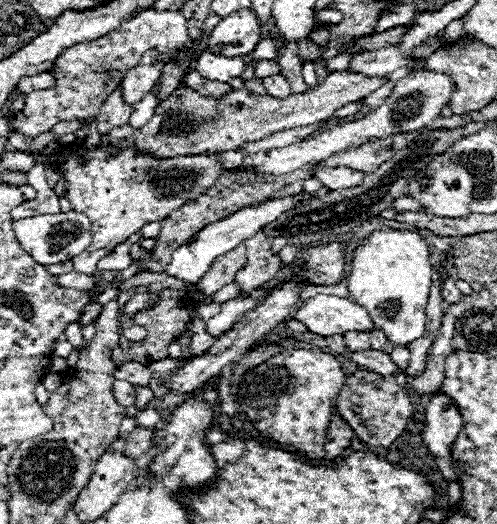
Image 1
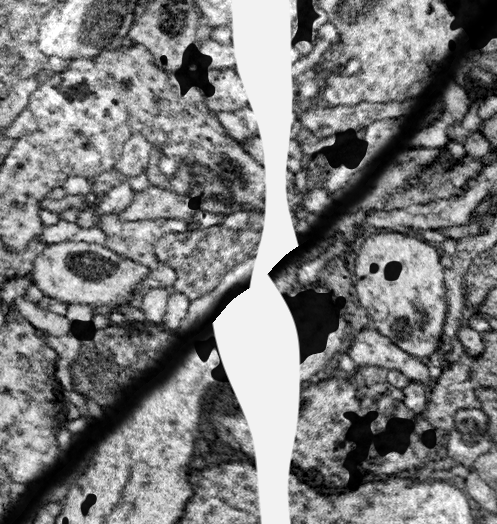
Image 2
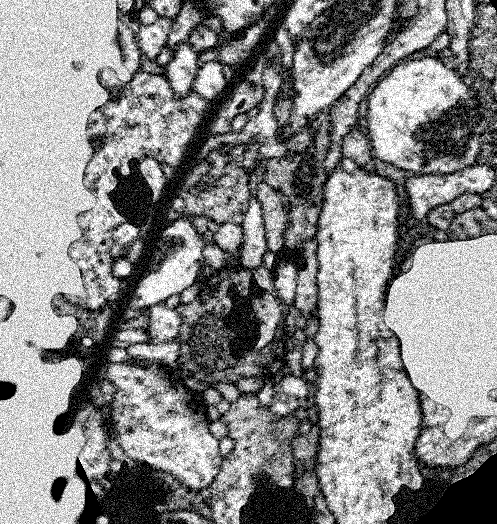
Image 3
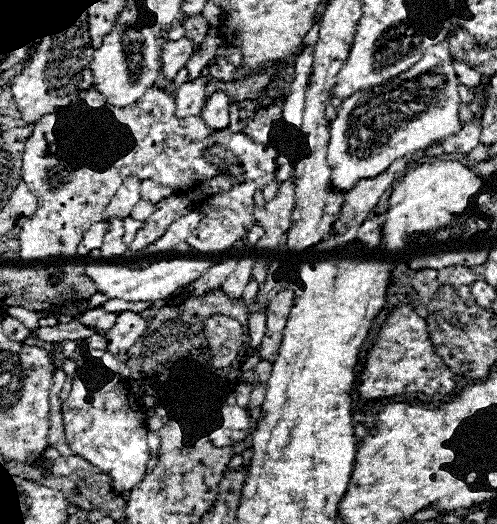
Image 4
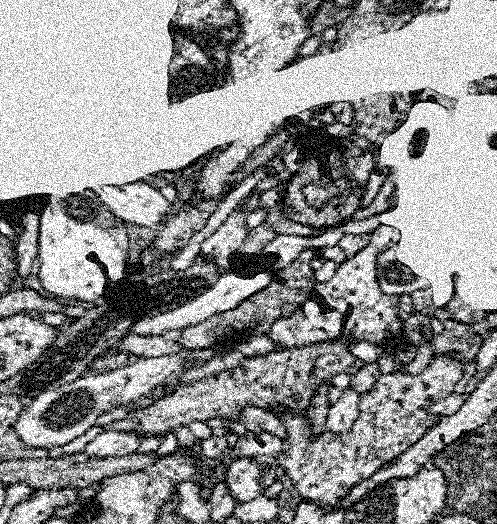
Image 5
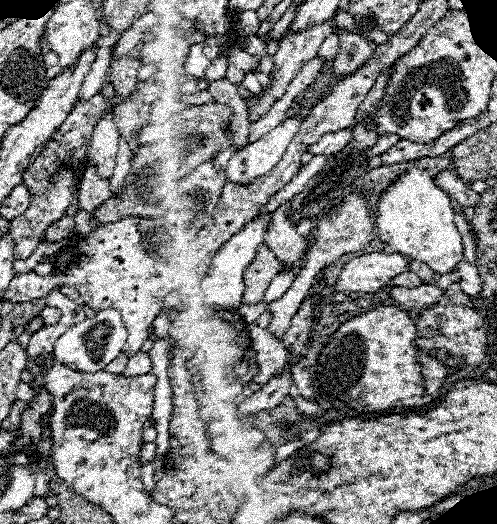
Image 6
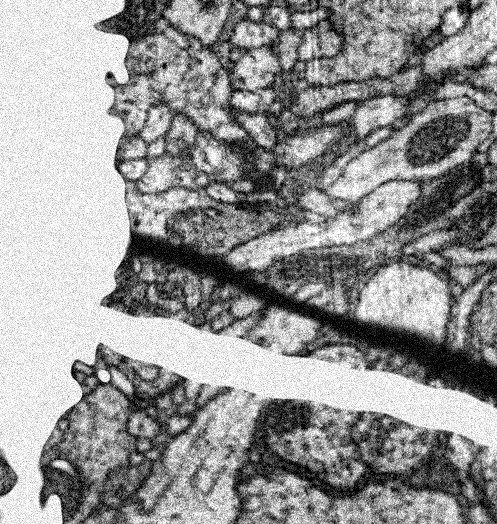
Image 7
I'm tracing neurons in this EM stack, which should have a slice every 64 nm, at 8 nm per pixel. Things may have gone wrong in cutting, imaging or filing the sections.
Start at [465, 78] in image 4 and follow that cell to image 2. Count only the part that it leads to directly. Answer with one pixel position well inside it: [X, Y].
[477, 146]

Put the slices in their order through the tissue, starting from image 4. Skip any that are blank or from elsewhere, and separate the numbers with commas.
4, 3, 2, 7, 5, 1, 6

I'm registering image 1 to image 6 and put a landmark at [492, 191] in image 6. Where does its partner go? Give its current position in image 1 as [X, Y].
[473, 293]

